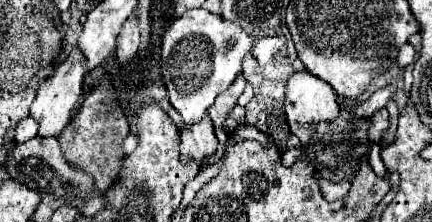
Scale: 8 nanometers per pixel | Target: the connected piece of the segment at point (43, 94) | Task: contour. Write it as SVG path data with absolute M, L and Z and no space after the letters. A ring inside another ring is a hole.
M73 47L71 55L67 57L65 63L61 63L57 67L57 71L53 73L53 77L49 77L47 81L43 81L39 85L39 91L37 91L37 97L31 105L31 117L39 123L39 133L37 137L57 137L65 125L69 123L71 119L71 113L79 101L79 93L81 93L81 83L83 83L83 75L85 75L85 61L83 61L83 55L79 53L77 47Z

